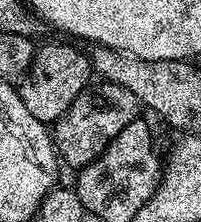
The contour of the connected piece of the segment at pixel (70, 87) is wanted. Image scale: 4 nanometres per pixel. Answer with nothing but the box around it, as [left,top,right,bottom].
[19,41,91,124]

